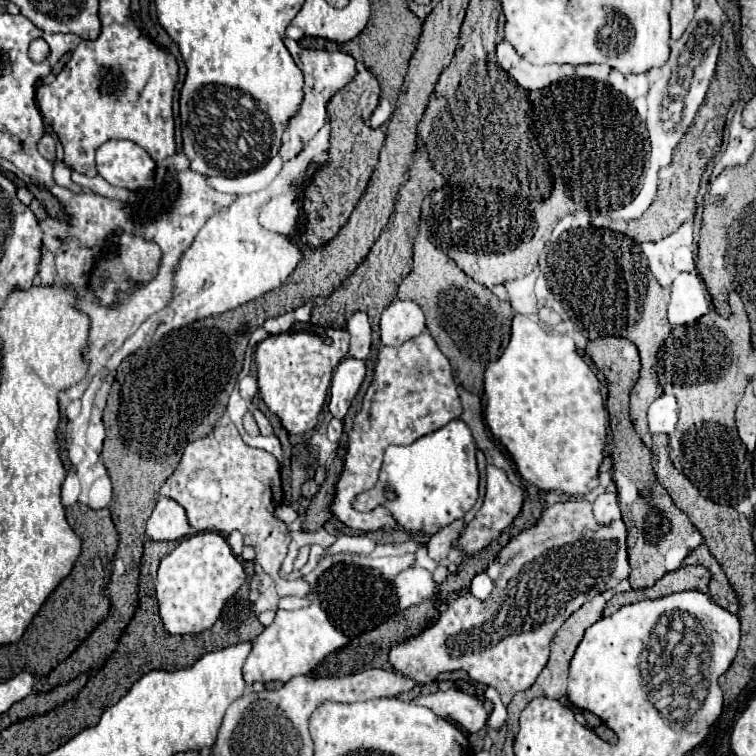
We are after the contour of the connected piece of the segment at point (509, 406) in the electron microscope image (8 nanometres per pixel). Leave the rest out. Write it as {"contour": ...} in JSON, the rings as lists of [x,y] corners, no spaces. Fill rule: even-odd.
{"contour":[[[514,315],[512,319],[512,337],[510,337],[510,343],[508,347],[504,349],[502,357],[492,363],[486,373],[484,373],[484,395],[486,395],[486,411],[484,411],[484,421],[488,423],[488,429],[492,433],[492,437],[506,447],[506,451],[510,453],[510,457],[514,459],[516,463],[516,471],[518,475],[536,485],[540,491],[544,493],[564,493],[564,495],[570,495],[570,497],[586,497],[590,491],[594,491],[598,487],[598,469],[600,469],[600,463],[604,461],[604,443],[606,443],[606,423],[608,423],[608,413],[606,413],[606,407],[604,407],[604,401],[602,401],[602,395],[600,395],[600,381],[596,377],[596,373],[586,365],[586,361],[578,355],[576,351],[576,343],[568,337],[568,335],[558,335],[558,333],[546,333],[540,323],[532,317],[526,317],[526,315]]]}

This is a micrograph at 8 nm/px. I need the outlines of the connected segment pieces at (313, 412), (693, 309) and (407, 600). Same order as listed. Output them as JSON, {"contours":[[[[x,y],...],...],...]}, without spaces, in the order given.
{"contours":[[[[305,331],[270,335],[256,347],[258,389],[266,407],[280,419],[290,435],[304,434],[318,423],[320,403],[326,401],[334,367],[348,353],[348,333],[326,331],[328,341]]],[[[696,271],[680,273],[672,283],[672,299],[668,303],[668,321],[672,327],[698,321],[710,311],[710,297],[704,281]]],[[[408,567],[394,579],[398,593],[398,607],[408,609],[422,603],[428,597],[436,597],[438,585],[432,581],[432,573],[426,569]]]]}

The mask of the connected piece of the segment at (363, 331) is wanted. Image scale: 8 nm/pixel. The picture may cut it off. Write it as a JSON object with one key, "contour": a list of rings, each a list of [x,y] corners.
{"contour":[[[354,313],[348,323],[350,333],[350,357],[354,359],[366,359],[370,353],[370,323],[366,313]]]}

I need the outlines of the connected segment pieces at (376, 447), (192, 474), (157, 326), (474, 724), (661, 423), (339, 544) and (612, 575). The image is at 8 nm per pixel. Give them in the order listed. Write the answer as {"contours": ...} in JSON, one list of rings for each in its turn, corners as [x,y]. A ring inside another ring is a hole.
{"contours":[[[[428,331],[406,341],[400,347],[382,347],[376,361],[372,387],[366,391],[366,403],[358,411],[352,425],[346,449],[346,463],[336,485],[332,513],[348,527],[358,531],[398,529],[398,523],[388,523],[384,509],[360,513],[354,509],[354,497],[362,489],[372,489],[378,479],[382,455],[388,445],[410,445],[416,439],[442,429],[446,423],[460,419],[462,405],[452,377],[448,359],[438,349]]],[[[228,423],[214,427],[208,437],[186,445],[182,461],[160,487],[160,495],[178,501],[186,509],[188,521],[196,531],[216,531],[224,537],[232,531],[240,531],[244,545],[254,547],[258,565],[276,579],[290,543],[286,525],[274,517],[276,503],[283,500],[281,490],[276,457],[268,451],[248,447],[238,429]]],[[[264,193],[238,195],[228,211],[220,211],[212,219],[208,219],[208,223],[196,235],[194,243],[180,257],[180,263],[174,271],[174,287],[168,307],[160,309],[156,315],[148,317],[140,325],[140,329],[124,343],[124,347],[112,359],[112,367],[122,357],[158,341],[168,331],[180,329],[210,315],[220,315],[268,293],[270,289],[276,289],[286,281],[286,277],[298,265],[302,253],[288,235],[272,233],[260,227],[258,215],[266,205],[258,201],[262,199],[260,195]]],[[[458,689],[418,695],[410,703],[424,705],[424,707],[432,709],[438,717],[452,719],[454,723],[458,723],[468,733],[480,731],[486,725],[486,719],[488,719],[488,713],[484,711],[482,701],[472,697],[472,695],[462,693]]],[[[668,375],[665,380],[663,394],[666,395],[662,394],[662,397],[658,397],[648,409],[648,427],[650,427],[650,433],[672,435],[675,431],[674,425],[678,421],[678,405],[676,405],[676,399],[672,395],[670,376]]],[[[340,535],[328,549],[326,553],[336,555],[336,553],[372,553],[376,549],[376,541],[370,539],[368,535]]],[[[586,499],[562,501],[548,507],[540,521],[514,537],[489,565],[487,575],[494,581],[494,591],[486,601],[474,597],[456,599],[448,605],[436,625],[428,627],[422,635],[396,645],[390,651],[392,671],[412,679],[416,685],[432,685],[444,671],[464,669],[470,679],[492,685],[498,689],[502,703],[508,705],[518,691],[532,687],[544,665],[548,663],[548,645],[562,623],[578,611],[586,601],[610,587],[616,587],[628,577],[630,565],[626,555],[626,527],[622,521],[614,521],[608,527],[600,527],[592,515],[592,505]]]]}

